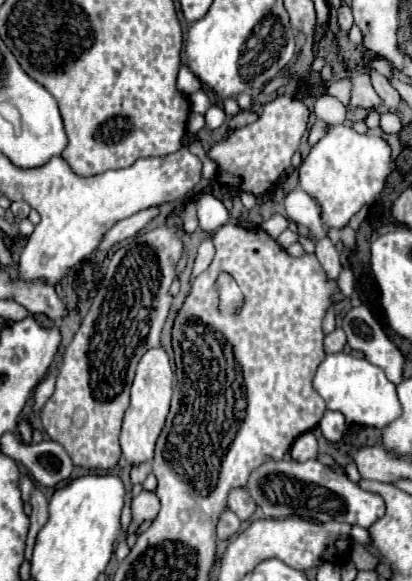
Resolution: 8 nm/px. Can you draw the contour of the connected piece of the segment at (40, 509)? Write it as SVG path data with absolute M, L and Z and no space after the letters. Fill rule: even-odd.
M34 490L32 498L32 514L30 514L30 532L28 532L28 540L26 540L26 560L32 560L32 548L36 544L36 532L40 532L40 528L48 522L48 500L44 498L44 494L40 490Z

